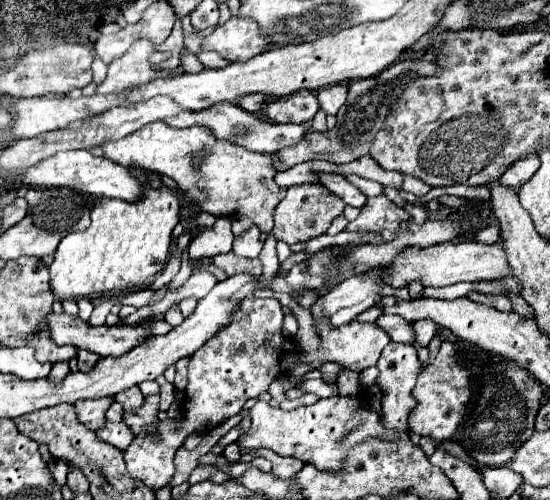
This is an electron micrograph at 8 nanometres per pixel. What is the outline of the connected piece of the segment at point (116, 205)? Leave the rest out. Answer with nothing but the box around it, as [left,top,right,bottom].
[49,186,181,302]

